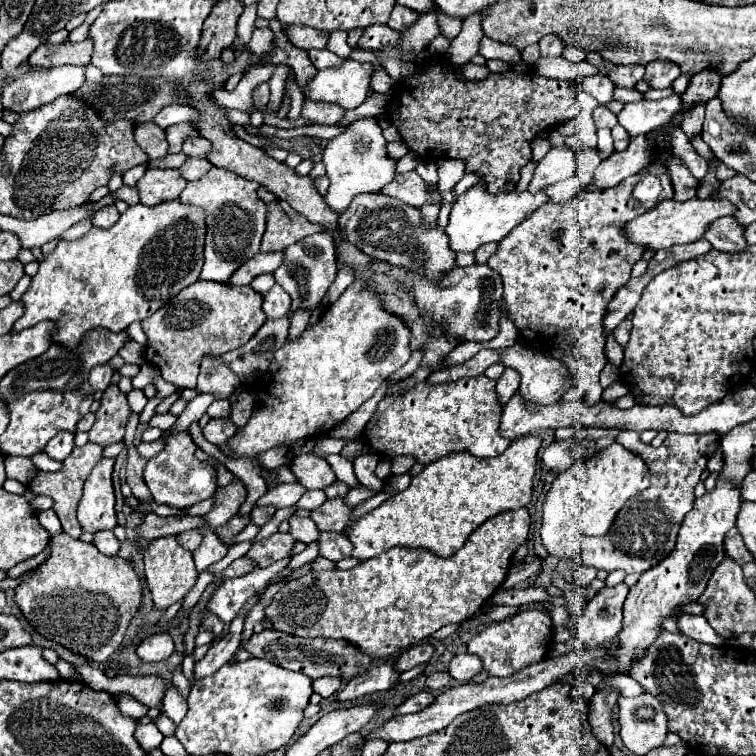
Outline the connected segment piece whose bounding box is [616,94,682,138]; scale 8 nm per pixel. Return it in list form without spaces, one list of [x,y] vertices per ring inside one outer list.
[[[672,94],[668,98],[650,102],[650,100],[640,100],[640,102],[630,102],[624,104],[624,108],[618,112],[618,124],[634,138],[640,134],[650,134],[658,126],[666,124],[674,114],[678,114],[682,108],[680,96]]]

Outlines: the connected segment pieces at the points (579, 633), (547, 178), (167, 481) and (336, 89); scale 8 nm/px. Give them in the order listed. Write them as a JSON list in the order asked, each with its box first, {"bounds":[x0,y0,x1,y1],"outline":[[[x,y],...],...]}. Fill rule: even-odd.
[{"bounds":[575,584,628,648],"outline":[[[618,584],[606,590],[602,588],[584,608],[575,625],[576,636],[584,642],[584,648],[596,648],[602,644],[614,646],[614,636],[622,630],[622,604],[626,600],[628,586]]]},{"bounds":[528,130,576,192],"outline":[[[552,130],[550,136],[548,136],[548,140],[552,142],[552,150],[536,166],[534,176],[532,176],[530,184],[528,184],[530,192],[546,190],[548,186],[552,186],[552,184],[556,184],[560,180],[566,180],[566,178],[570,178],[574,174],[576,158],[566,148],[562,134],[556,132],[556,130]]]},{"bounds":[144,434,216,508],"outline":[[[170,434],[166,438],[164,450],[148,460],[144,468],[144,482],[158,504],[168,504],[176,508],[194,506],[216,492],[216,468],[196,460],[196,444],[190,434]]]},{"bounds":[302,60,372,110],"outline":[[[344,60],[338,68],[318,70],[302,88],[304,98],[314,102],[332,102],[344,110],[352,110],[366,100],[370,90],[372,66],[356,60]]]}]

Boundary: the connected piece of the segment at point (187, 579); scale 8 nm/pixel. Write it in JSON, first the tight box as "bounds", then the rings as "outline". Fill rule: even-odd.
{"bounds":[144,535,198,610],"outline":[[[170,535],[152,540],[148,544],[148,548],[144,550],[144,556],[150,556],[154,560],[144,560],[144,574],[146,574],[146,582],[154,600],[154,606],[158,610],[166,610],[170,604],[182,600],[190,588],[196,584],[198,572],[194,568],[194,560],[192,560],[192,552],[184,550],[176,539],[176,536]]]}

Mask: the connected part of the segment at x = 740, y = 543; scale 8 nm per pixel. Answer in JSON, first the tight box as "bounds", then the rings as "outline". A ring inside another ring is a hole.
{"bounds":[724,528,754,566],"outline":[[[732,528],[732,530],[726,532],[724,548],[726,548],[726,554],[728,554],[732,560],[736,560],[740,566],[744,566],[744,564],[748,564],[748,562],[754,560],[752,554],[750,554],[750,550],[744,546],[744,540],[742,540],[738,528]]]}

